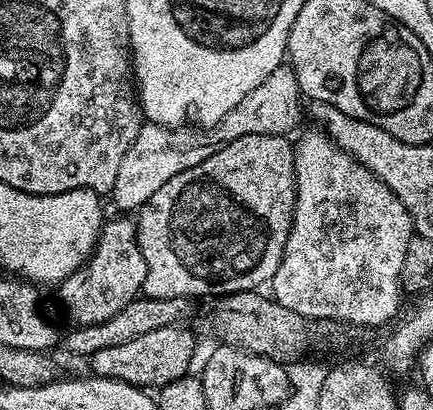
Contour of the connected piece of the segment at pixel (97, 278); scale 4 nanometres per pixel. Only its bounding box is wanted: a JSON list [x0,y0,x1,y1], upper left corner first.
[57,217,147,327]

